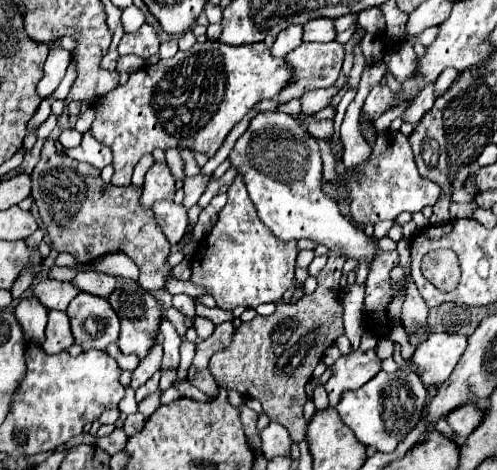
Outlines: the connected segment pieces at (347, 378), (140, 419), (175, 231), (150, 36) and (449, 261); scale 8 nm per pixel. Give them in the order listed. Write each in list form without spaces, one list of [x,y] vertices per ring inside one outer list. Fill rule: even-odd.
[[[375,348],[367,352],[357,350],[347,356],[341,356],[333,364],[333,374],[325,384],[329,394],[329,404],[337,406],[345,390],[357,390],[359,386],[367,384],[379,370],[381,370],[381,360]]]
[[[140,413],[128,415],[123,424],[123,429],[128,437],[139,432],[145,425],[146,418]]]
[[[157,202],[153,206],[155,218],[163,230],[163,234],[167,236],[167,240],[171,244],[177,244],[185,230],[187,230],[187,208],[183,204],[175,204],[175,202]]]
[[[143,24],[137,32],[131,32],[131,34],[125,34],[119,42],[119,56],[123,54],[135,54],[135,56],[141,56],[141,58],[149,58],[151,54],[157,54],[159,52],[159,34],[155,32],[155,28],[151,24]]]
[[[435,250],[423,258],[421,270],[439,290],[453,290],[459,284],[459,260],[453,250]]]

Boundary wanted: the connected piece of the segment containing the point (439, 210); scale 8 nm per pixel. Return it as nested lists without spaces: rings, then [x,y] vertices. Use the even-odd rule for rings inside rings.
[[[443,194],[443,198],[433,206],[433,216],[431,216],[431,224],[443,224],[449,222],[451,214],[449,214],[449,196]]]

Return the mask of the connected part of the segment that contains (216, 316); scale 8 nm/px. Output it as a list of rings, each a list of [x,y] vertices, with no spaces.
[[[197,304],[197,316],[207,316],[215,325],[219,325],[228,320],[234,320],[232,311],[223,310],[218,307],[209,308],[206,306],[199,306]]]

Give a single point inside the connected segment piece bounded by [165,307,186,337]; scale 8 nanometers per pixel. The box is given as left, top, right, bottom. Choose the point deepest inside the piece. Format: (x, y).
(173, 315)

